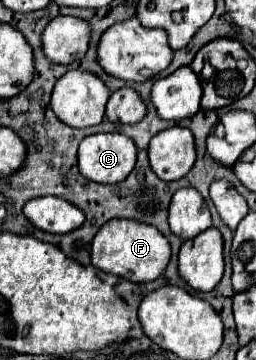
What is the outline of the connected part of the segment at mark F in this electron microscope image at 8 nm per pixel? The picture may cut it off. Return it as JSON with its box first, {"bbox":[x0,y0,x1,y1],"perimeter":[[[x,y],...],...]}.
{"bbox":[92,219,170,283],"perimeter":[[[112,219],[100,227],[92,241],[92,265],[104,273],[118,275],[132,283],[148,283],[162,275],[170,261],[168,239],[152,225],[130,221],[130,219]]]}

